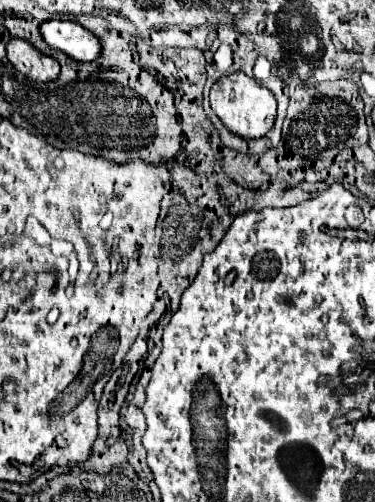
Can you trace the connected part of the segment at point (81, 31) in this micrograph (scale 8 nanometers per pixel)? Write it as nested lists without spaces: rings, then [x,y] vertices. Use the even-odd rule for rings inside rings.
[[[48,20],[40,26],[40,32],[48,46],[66,52],[78,62],[92,62],[102,54],[100,40],[78,22]]]

